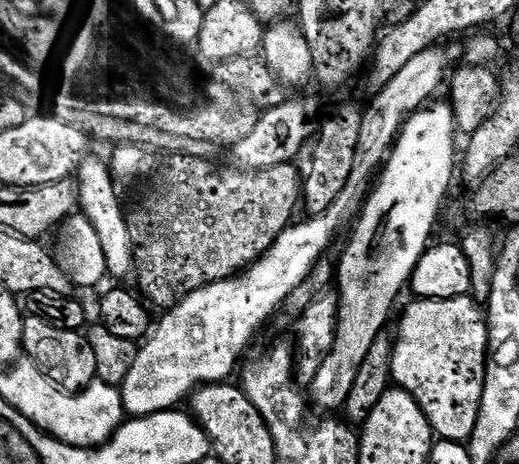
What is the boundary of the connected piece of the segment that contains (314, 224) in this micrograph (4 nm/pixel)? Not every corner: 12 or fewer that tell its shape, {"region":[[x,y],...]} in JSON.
{"region":[[429,47],[365,107],[347,185],[231,279],[168,308],[124,379],[128,416],[228,380],[352,219],[405,118],[460,50]]}

